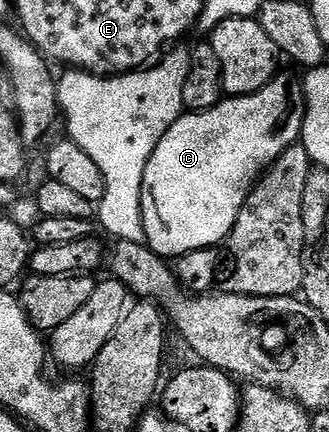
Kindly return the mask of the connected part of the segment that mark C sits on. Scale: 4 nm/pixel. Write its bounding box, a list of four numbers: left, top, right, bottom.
[142,74,305,258]

